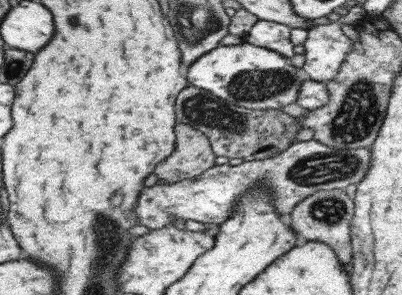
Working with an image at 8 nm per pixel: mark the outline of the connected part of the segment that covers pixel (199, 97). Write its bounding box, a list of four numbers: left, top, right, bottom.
[176,86,300,161]

